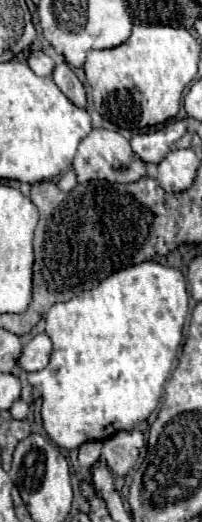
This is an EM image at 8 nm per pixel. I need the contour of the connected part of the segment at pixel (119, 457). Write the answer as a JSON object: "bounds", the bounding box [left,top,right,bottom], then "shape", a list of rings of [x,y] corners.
{"bounds":[100,429,146,475],"shape":[[[138,429],[118,431],[116,435],[112,435],[104,441],[100,457],[110,465],[114,475],[126,475],[132,469],[132,465],[136,463],[144,445],[146,445],[146,439],[144,439],[142,431],[138,431]]]}

